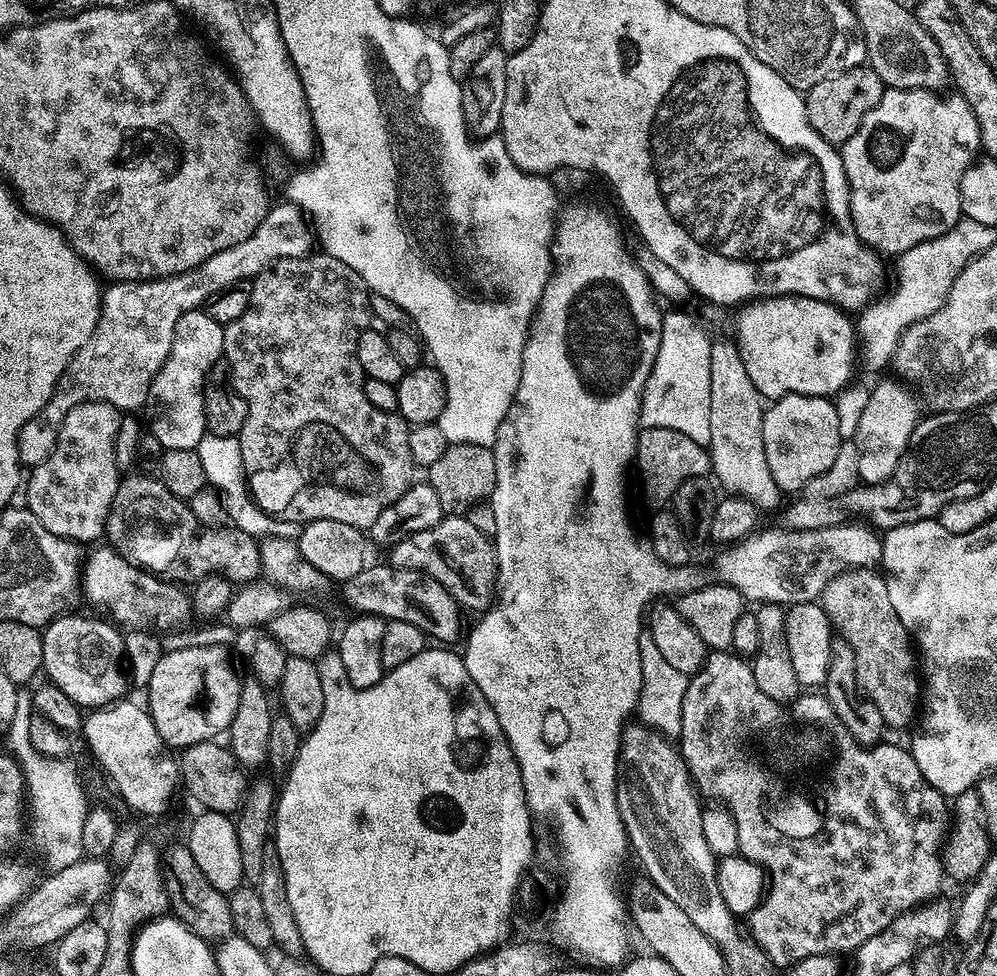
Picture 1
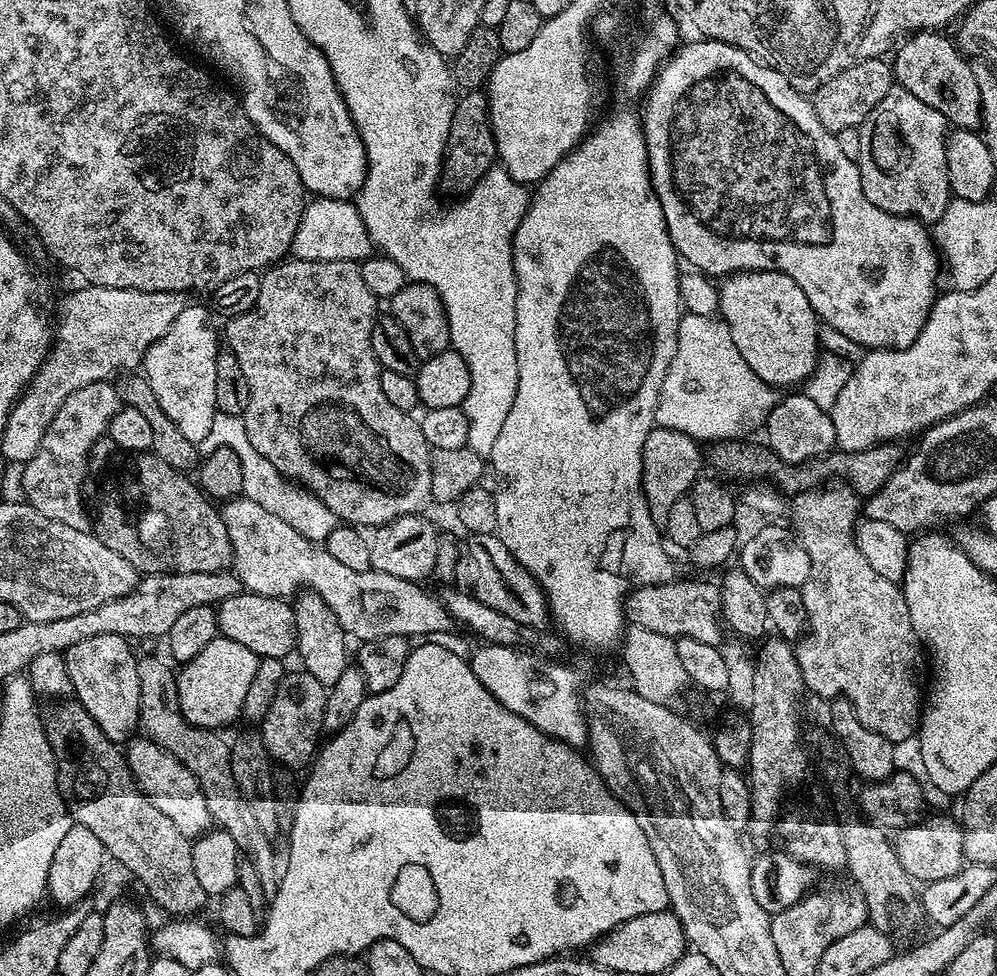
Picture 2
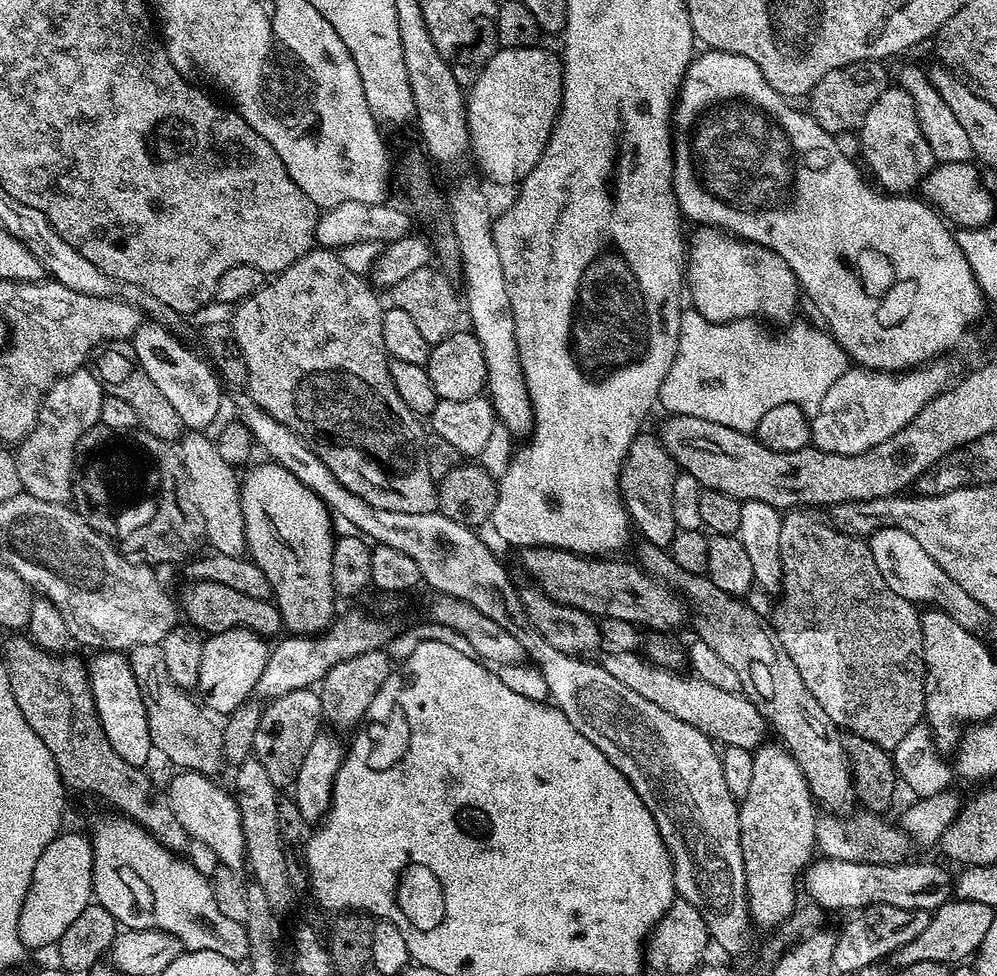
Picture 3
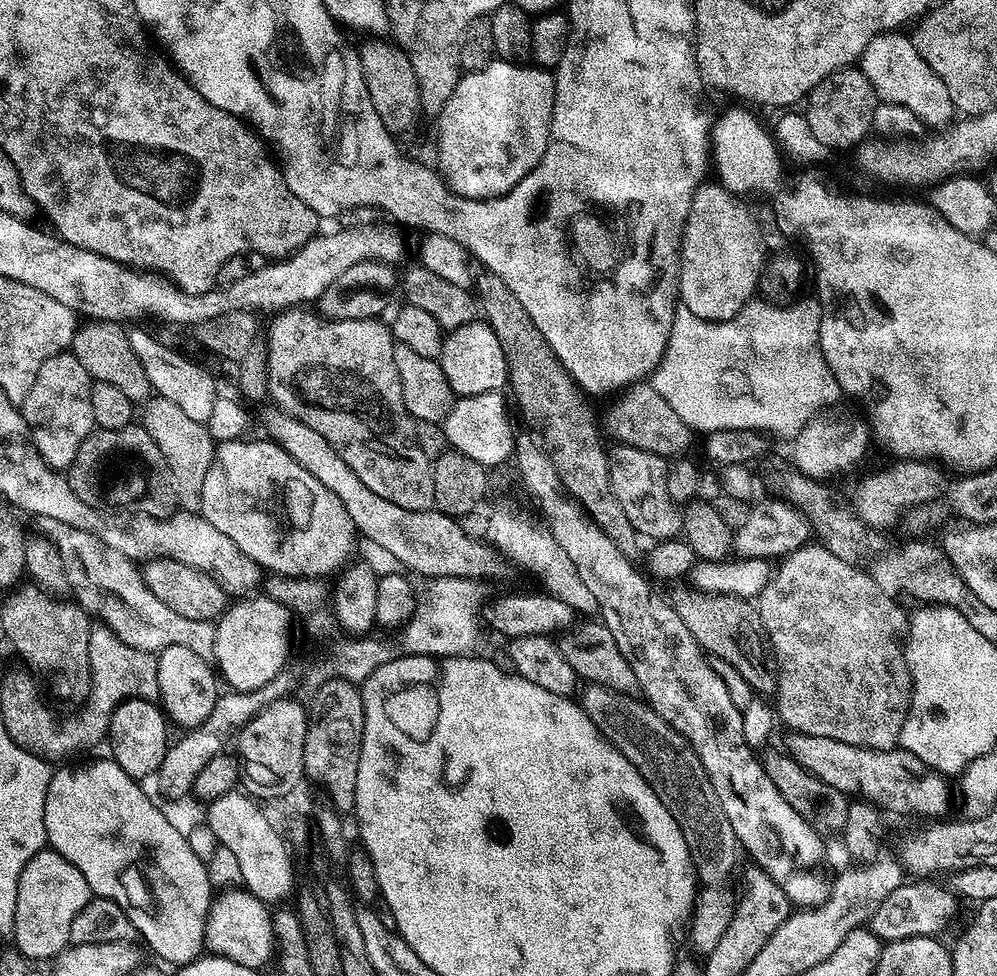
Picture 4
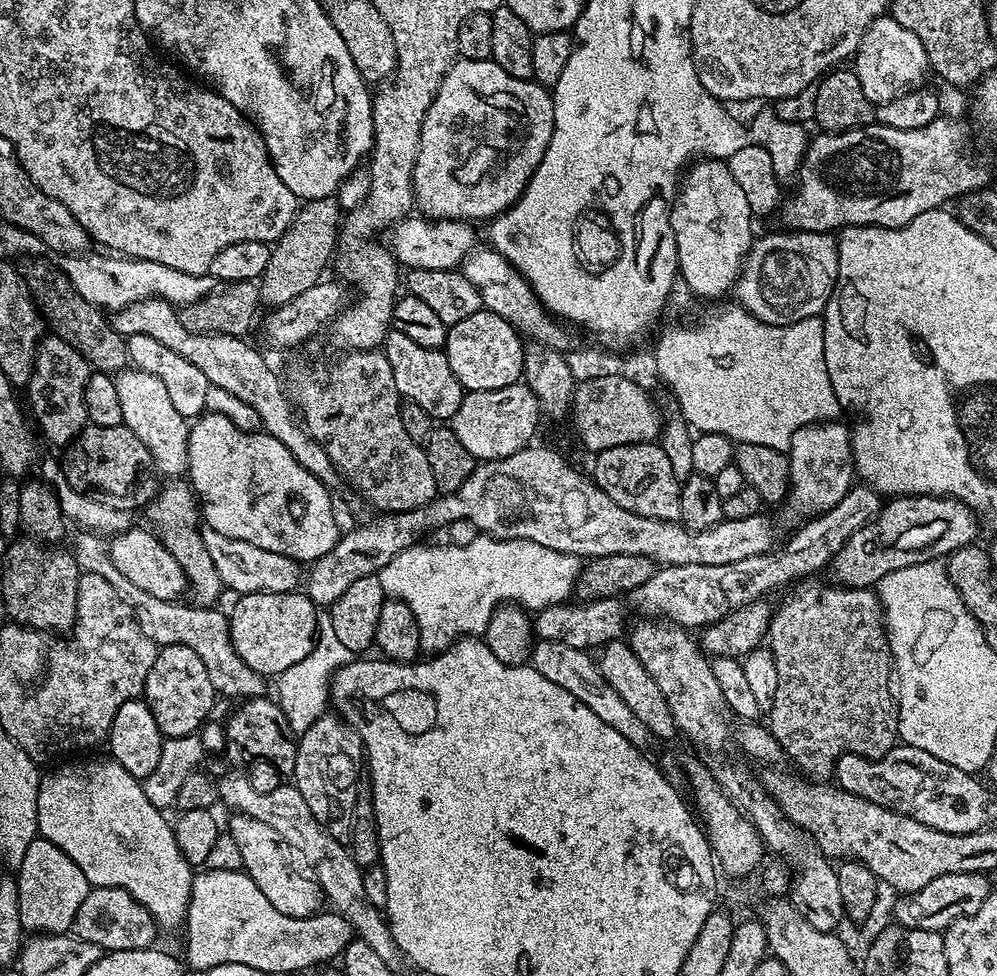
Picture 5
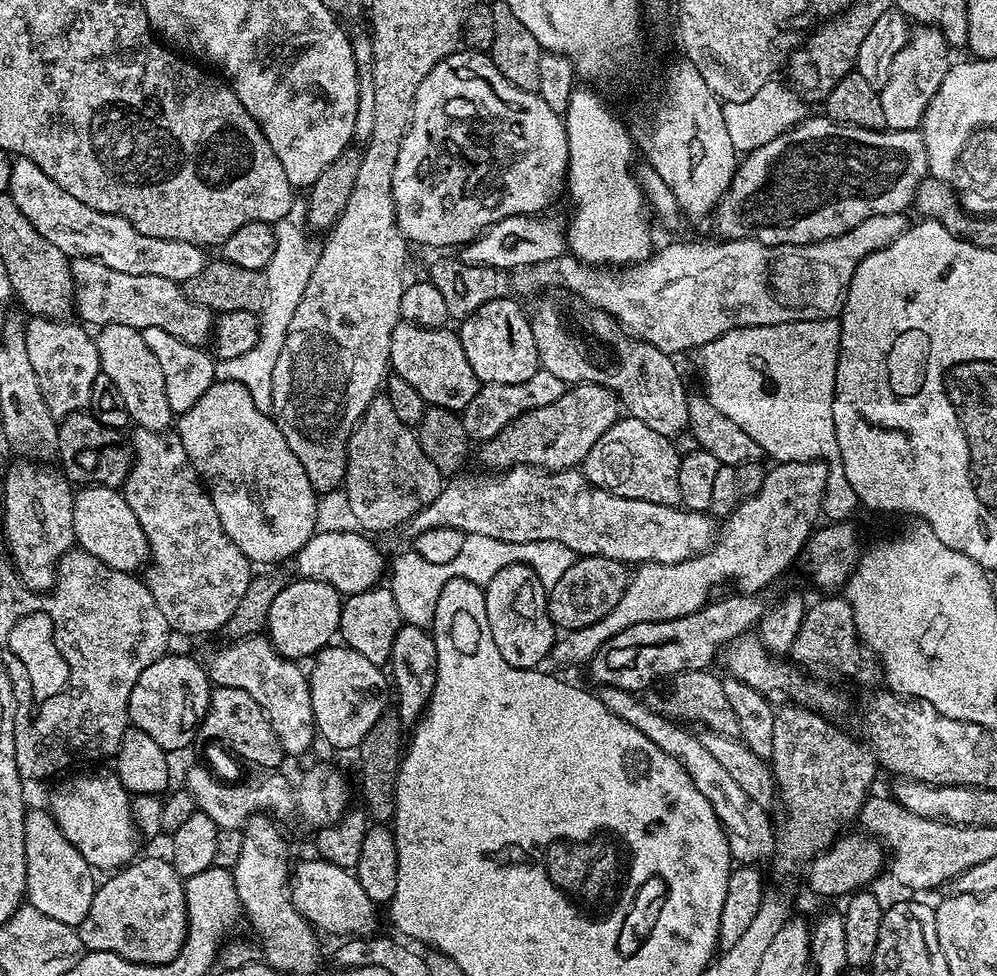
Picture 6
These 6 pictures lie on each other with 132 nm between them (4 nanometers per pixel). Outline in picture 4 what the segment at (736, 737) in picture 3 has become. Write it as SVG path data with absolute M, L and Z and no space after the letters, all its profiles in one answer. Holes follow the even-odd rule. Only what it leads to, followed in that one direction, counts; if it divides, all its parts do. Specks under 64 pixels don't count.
M791 730L783 734L783 751L790 759L849 798L865 799L885 813L897 812L900 816L908 816L911 812L936 812L948 804L949 781L899 746L879 752L838 742L838 738L818 738Z

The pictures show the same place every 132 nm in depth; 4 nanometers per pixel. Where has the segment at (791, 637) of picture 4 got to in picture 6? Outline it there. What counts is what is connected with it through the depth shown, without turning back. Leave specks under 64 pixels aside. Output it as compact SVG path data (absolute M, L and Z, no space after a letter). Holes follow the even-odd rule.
M847 599L820 600L804 613L804 621L792 643L791 659L797 665L808 668L837 668L844 676L857 680L860 684L879 681L882 669L875 656L862 643L856 623L854 610ZM805 664L805 665L804 665ZM808 667L808 668L807 668ZM795 702L785 703L775 709L773 752L770 765L778 789L778 800L784 803L784 821L779 821L776 833L776 872L788 876L796 867L807 865L819 852L832 847L848 823L860 815L860 808L870 795L868 787L878 773L876 755L867 743L855 740L848 732L843 732L836 724L831 724L827 715L814 712L807 706Z

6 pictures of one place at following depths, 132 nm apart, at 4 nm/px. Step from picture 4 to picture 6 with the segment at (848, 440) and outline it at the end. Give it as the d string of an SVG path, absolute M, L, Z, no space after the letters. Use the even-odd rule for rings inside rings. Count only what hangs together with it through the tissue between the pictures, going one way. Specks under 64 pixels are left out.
M823 460L779 462L768 468L766 482L758 494L741 499L732 515L723 521L712 545L701 554L677 564L650 562L631 573L618 604L604 618L584 629L565 631L552 647L551 659L560 664L587 665L614 634L638 622L658 622L694 614L709 603L715 588L736 580L741 593L760 594L792 563L797 563L808 537L822 516L824 493L829 491L829 465ZM816 519L818 521L816 521ZM709 595L709 596L708 596Z

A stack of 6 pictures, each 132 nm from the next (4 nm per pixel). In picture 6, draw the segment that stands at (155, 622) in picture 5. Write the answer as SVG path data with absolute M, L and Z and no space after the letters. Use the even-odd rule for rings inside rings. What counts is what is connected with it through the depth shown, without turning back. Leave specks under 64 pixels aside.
M263 635L236 638L228 643L232 644L218 649L206 660L209 681L222 688L246 690L246 694L250 694L250 698L262 706L266 718L270 718L270 726L274 726L274 734L278 734L278 742L282 742L285 753L289 757L302 755L318 740L305 669L300 669L297 661L287 660Z

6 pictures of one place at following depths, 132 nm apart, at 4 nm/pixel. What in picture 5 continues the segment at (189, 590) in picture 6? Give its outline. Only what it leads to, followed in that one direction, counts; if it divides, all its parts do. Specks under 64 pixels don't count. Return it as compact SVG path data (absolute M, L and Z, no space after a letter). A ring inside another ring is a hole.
M165 483L157 491L155 500L148 505L146 515L152 519L151 527L164 541L170 554L174 554L174 558L178 558L178 566L182 566L188 579L191 599L200 606L215 605L216 599L220 596L220 590L222 591L222 583L218 570L214 566L214 558L210 558L210 550L206 550L204 532L196 529L198 526L201 527L202 512L198 507L198 497L192 491L191 483Z

